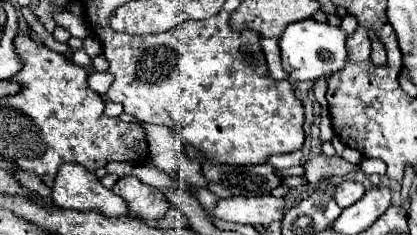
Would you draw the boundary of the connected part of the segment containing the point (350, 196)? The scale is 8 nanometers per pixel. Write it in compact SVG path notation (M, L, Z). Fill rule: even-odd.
M344 180L336 186L336 192L334 192L334 200L338 202L340 208L348 208L352 206L354 202L358 202L362 196L364 196L364 186L360 182L352 182L352 180Z

